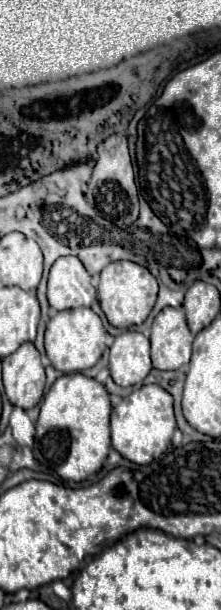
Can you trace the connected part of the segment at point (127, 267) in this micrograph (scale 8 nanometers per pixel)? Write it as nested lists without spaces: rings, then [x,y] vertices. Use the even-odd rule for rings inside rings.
[[[133,261],[109,263],[101,271],[101,279],[99,279],[99,287],[97,287],[97,299],[101,303],[101,309],[107,317],[107,321],[113,327],[127,329],[127,327],[133,327],[133,325],[141,325],[155,305],[157,279],[151,275],[151,271],[147,267],[137,265]]]

